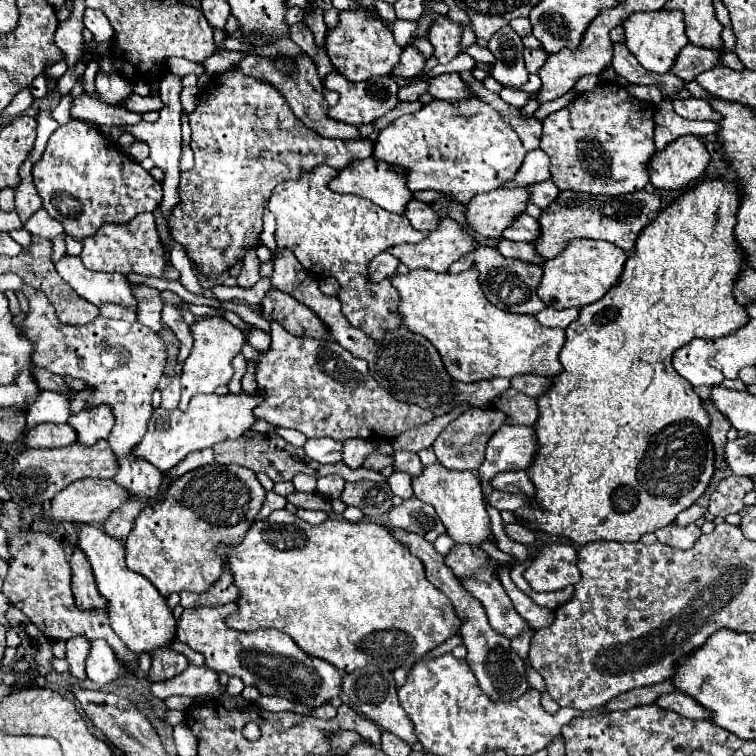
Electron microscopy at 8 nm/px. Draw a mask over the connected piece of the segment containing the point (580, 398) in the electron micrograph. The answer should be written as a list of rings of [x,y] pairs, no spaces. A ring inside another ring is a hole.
[[[706,179],[692,191],[684,193],[680,199],[676,199],[670,207],[660,211],[654,223],[642,229],[642,233],[636,239],[634,245],[634,255],[626,261],[622,277],[618,279],[616,285],[602,297],[600,301],[594,301],[594,305],[586,305],[580,309],[578,319],[574,325],[566,329],[566,343],[558,353],[558,359],[562,363],[562,373],[552,379],[552,385],[546,395],[538,397],[538,421],[534,425],[536,431],[536,441],[538,441],[538,457],[534,457],[530,469],[526,471],[530,481],[536,487],[536,493],[526,501],[528,505],[520,507],[514,511],[516,517],[520,517],[520,523],[526,525],[528,529],[542,531],[548,535],[560,535],[570,539],[576,545],[586,545],[592,541],[638,541],[644,533],[656,531],[662,525],[668,525],[676,519],[676,515],[690,505],[696,503],[696,499],[706,491],[712,473],[714,473],[714,447],[708,435],[710,419],[706,409],[702,407],[700,397],[694,393],[692,385],[678,375],[678,371],[670,365],[670,357],[674,349],[686,345],[686,341],[692,341],[696,337],[702,339],[714,339],[714,337],[724,337],[734,333],[746,323],[746,311],[742,305],[738,305],[732,297],[732,287],[734,287],[734,275],[740,273],[744,255],[738,251],[738,243],[734,241],[734,225],[736,225],[736,211],[738,211],[738,185],[736,183],[726,183],[722,179]],[[530,503],[536,503],[532,507]]]

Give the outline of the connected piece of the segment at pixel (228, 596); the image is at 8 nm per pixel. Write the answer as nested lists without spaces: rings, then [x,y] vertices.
[[[224,571],[220,579],[206,591],[206,593],[188,593],[180,591],[180,605],[182,607],[196,607],[196,605],[224,605],[226,601],[236,601],[238,589],[232,585],[230,571]]]

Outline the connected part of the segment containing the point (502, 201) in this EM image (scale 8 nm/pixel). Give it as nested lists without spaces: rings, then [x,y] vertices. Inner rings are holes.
[[[516,187],[516,189],[494,189],[488,193],[480,193],[472,197],[464,207],[466,225],[474,231],[474,235],[496,239],[502,235],[506,225],[518,215],[524,213],[528,203],[528,189]]]

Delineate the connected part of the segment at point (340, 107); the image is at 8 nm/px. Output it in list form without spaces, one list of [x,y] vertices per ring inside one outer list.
[[[336,69],[332,73],[328,73],[326,77],[326,87],[330,91],[336,91],[340,95],[338,103],[334,107],[328,109],[328,117],[334,121],[342,121],[348,125],[364,125],[364,123],[372,123],[376,117],[382,117],[384,113],[388,113],[390,109],[394,109],[398,105],[398,83],[392,81],[390,77],[376,77],[370,81],[348,81],[346,77],[342,77],[342,73],[338,73]]]

